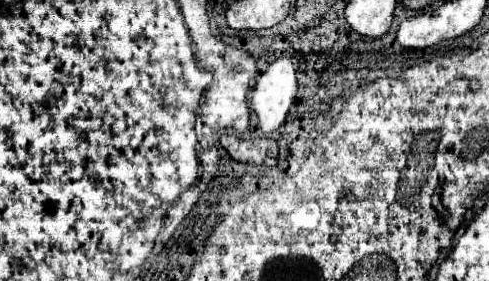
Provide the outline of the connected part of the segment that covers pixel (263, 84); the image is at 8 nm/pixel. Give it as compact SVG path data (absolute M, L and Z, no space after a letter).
M278 57L270 67L258 77L254 87L254 105L252 109L258 115L260 129L270 135L276 131L294 103L294 85L296 85L296 67L290 57Z

